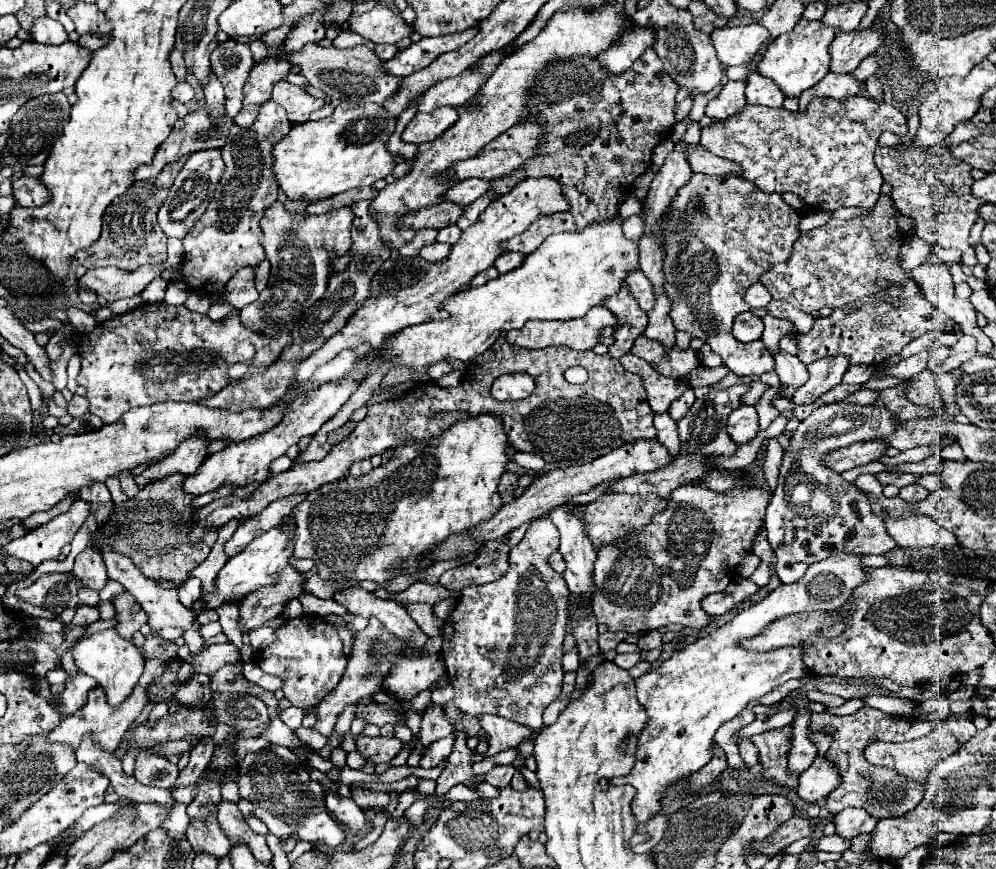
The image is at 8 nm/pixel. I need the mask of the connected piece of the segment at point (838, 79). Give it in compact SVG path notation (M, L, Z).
M826 74L822 82L818 82L816 86L812 86L810 90L802 92L802 96L798 98L798 112L806 112L806 106L814 100L814 98L834 98L834 100L844 100L848 96L858 94L860 90L860 82L856 78L852 78L852 74L846 76L834 76L834 74Z

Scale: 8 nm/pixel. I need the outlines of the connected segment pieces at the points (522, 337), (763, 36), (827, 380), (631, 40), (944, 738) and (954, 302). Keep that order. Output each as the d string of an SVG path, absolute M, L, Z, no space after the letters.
M594 306L590 308L590 312L586 312L582 318L574 318L574 320L564 320L564 322L540 322L540 320L530 320L526 322L520 330L508 332L506 334L506 342L512 346L520 346L520 348L548 348L548 346L570 346L572 350L584 351L592 350L600 338L600 330L604 326L616 326L618 320L614 318L614 314L604 308L604 306Z
M758 22L746 24L746 26L724 26L716 28L710 38L714 42L714 48L718 52L718 58L724 66L738 66L746 64L758 48L768 40L766 28L762 28Z
M828 356L822 360L816 360L812 366L808 366L810 378L806 384L802 384L794 396L792 402L794 404L812 404L816 402L824 392L828 392L830 388L834 388L836 384L842 382L844 372L848 370L848 360L846 356Z
M634 28L634 32L628 32L618 44L612 44L606 52L600 52L598 60L602 68L618 74L630 68L648 46L654 46L654 36L650 28Z
M938 728L938 730L932 730L928 736L922 736L912 742L902 742L902 744L874 742L866 748L866 760L870 760L870 764L876 764L876 766L896 768L904 776L912 776L912 780L926 780L930 768L934 768L934 764L938 764L938 760L944 760L946 756L950 756L954 752L958 752L958 740L954 740L954 736L950 736L948 730Z
M922 264L910 272L914 280L926 292L926 298L934 308L962 324L964 334L972 334L976 328L976 310L972 304L962 302L954 296L954 282L950 272L940 264Z

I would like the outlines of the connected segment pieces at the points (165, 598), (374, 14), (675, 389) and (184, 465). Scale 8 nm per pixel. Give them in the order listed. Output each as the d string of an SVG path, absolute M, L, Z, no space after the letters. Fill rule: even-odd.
M106 546L102 548L102 556L104 556L106 570L108 570L108 578L120 582L120 584L136 598L136 602L142 606L142 610L144 610L146 616L148 616L150 628L164 628L164 626L178 626L178 628L184 628L184 640L186 640L190 652L192 652L192 654L198 654L198 652L204 650L204 644L202 644L202 638L200 638L200 632L198 632L200 624L194 620L194 616L190 616L188 608L184 608L184 606L180 604L180 600L178 600L178 590L176 590L176 588L164 588L164 586L160 586L156 580L146 578L146 576L134 566L134 562L132 562L128 556L124 556L124 554L112 550L110 546L108 546L108 548L106 548Z
M376 4L370 12L364 12L360 16L350 16L348 30L374 44L396 44L412 32L412 28L404 24L402 16L394 14L384 4Z
M624 354L620 358L622 366L628 372L634 372L642 378L644 382L644 390L648 396L648 404L652 406L654 412L668 412L670 404L684 394L684 390L688 388L686 382L682 380L670 380L662 374L658 374L650 364L646 364L646 360L634 356L634 354Z
M184 440L180 444L178 452L174 452L174 456L168 456L160 462L152 464L150 468L146 468L142 474L138 474L134 478L136 486L144 488L144 486L164 480L172 474L192 476L206 458L206 446L208 446L208 440Z

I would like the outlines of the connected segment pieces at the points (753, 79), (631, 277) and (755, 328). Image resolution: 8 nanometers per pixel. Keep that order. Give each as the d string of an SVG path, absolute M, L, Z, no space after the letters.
M754 72L754 76L748 76L746 80L746 102L780 108L784 96L782 92L778 92L778 88L774 88L772 80L766 80L764 76L758 76L758 72Z
M632 270L628 276L626 276L626 284L630 286L630 292L634 294L634 298L638 300L640 308L644 312L650 312L656 304L656 294L654 294L654 286L652 282L644 276L642 270Z
M742 312L734 318L734 326L732 326L732 334L736 340L740 342L754 342L758 338L762 338L764 332L764 324L762 320L752 314L752 312Z

